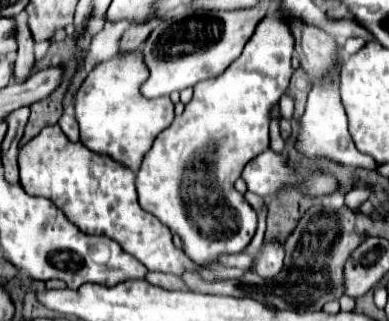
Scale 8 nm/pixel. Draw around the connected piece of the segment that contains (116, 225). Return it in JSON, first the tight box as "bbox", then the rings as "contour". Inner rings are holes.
{"bbox":[19,124,253,282],"contour":[[[57,124],[43,128],[19,150],[19,170],[21,184],[27,194],[51,200],[81,232],[109,236],[151,272],[165,272],[175,276],[193,272],[207,282],[215,282],[237,278],[251,270],[253,258],[245,252],[223,254],[213,262],[195,264],[183,250],[177,250],[173,246],[169,228],[165,228],[165,224],[161,224],[153,214],[145,212],[139,206],[133,170],[107,154],[103,156],[85,148],[81,142],[71,142]]]}

